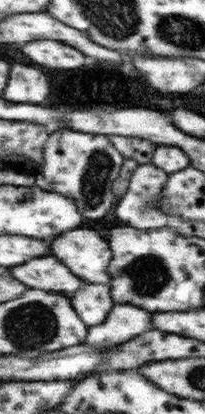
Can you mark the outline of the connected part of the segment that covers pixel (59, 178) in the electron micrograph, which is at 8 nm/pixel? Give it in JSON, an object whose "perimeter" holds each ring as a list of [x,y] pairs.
{"perimeter":[[[73,128],[53,131],[46,146],[45,168],[37,176],[39,178],[38,186],[45,190],[55,191],[56,193],[67,195],[69,198],[74,198],[87,218],[103,220],[111,210],[117,208],[117,204],[121,199],[113,191],[113,186],[122,174],[126,159],[126,155],[111,140],[111,135],[85,133],[76,131]]]}

